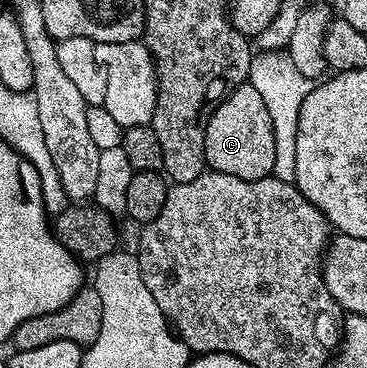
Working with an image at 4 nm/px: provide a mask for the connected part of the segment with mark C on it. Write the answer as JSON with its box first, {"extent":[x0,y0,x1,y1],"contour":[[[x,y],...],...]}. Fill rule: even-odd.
{"extent":[205,82,276,179],"contour":[[[249,82],[234,87],[217,105],[217,109],[207,119],[205,131],[205,157],[210,170],[229,173],[242,179],[265,179],[272,174],[276,160],[273,118],[269,117],[268,106]]]}

